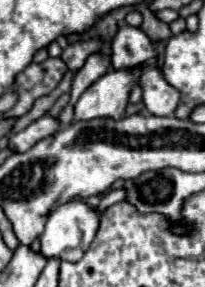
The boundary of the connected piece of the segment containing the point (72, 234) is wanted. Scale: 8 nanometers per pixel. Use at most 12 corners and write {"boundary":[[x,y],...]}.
{"boundary":[[68,200],[48,214],[40,236],[46,258],[78,262],[102,212]]}

